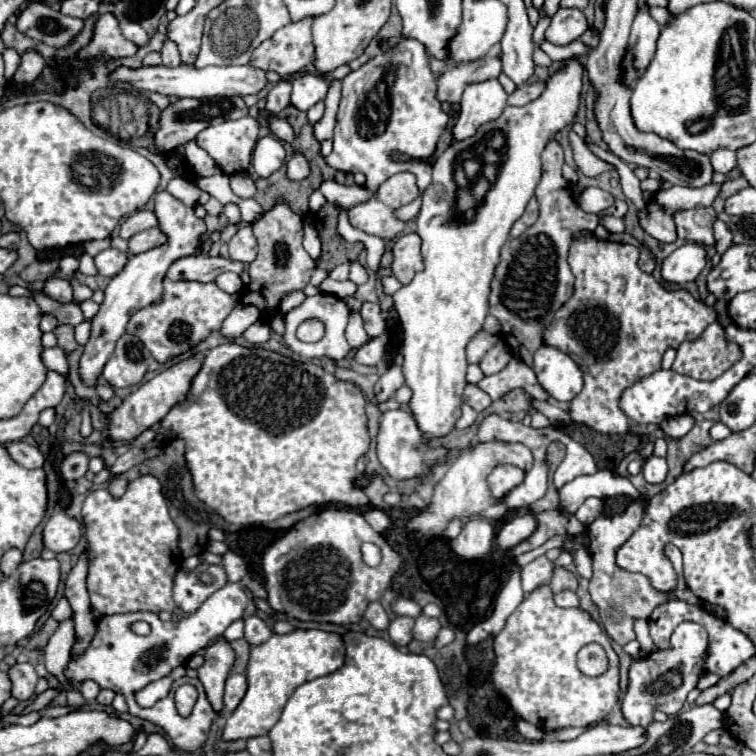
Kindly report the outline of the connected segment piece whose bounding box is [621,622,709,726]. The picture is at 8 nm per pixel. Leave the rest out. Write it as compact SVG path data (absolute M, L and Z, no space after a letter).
M685 622L685 624L679 624L675 628L675 632L671 634L671 642L669 642L667 650L655 650L647 658L633 662L631 670L629 670L629 688L627 688L627 694L621 704L623 716L627 718L627 722L631 726L649 726L653 722L651 714L655 710L661 710L665 714L677 714L681 710L687 694L695 688L699 676L703 674L703 664L705 664L707 652L709 652L709 636L707 636L705 628L701 628L699 624L693 624L693 622Z

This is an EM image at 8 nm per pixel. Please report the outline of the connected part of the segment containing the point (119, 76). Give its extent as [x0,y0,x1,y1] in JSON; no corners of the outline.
[111,64,265,98]

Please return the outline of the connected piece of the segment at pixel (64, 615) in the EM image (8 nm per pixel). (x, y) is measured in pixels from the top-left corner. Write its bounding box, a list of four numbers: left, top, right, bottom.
[53,596,73,622]

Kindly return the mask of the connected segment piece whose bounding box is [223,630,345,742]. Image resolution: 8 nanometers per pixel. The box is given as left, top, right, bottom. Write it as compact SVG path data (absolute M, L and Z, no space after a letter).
M295 630L291 634L273 634L265 644L251 648L247 666L247 694L235 712L227 718L223 728L223 740L249 740L255 736L269 734L277 724L285 702L291 698L297 686L327 676L341 668L345 660L345 644L339 634L323 630Z

